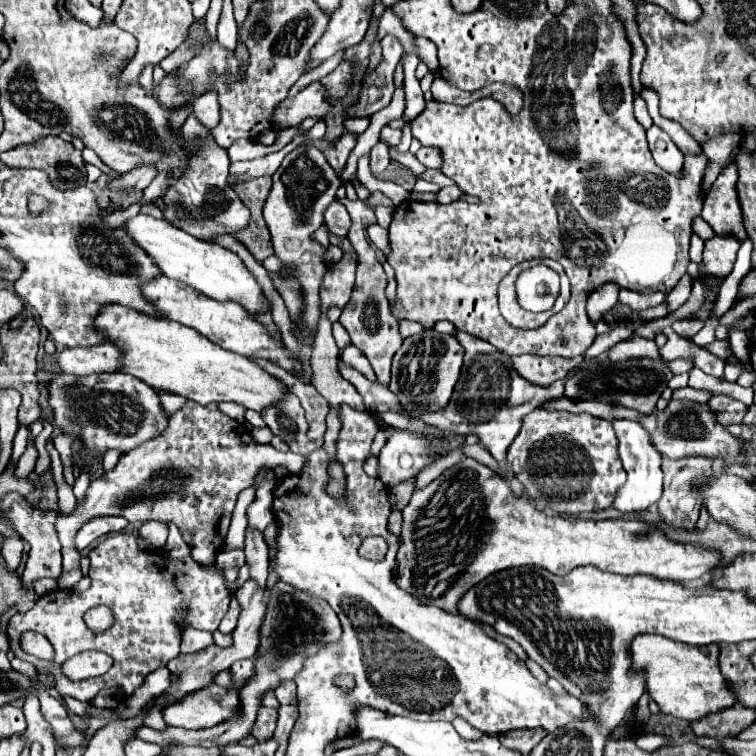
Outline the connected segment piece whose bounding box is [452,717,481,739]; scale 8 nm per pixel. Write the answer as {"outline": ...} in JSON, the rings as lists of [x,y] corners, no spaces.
{"outline":[[[455,718],[452,721],[455,730],[465,739],[479,739],[481,731],[473,728],[468,722],[462,718]]]}

